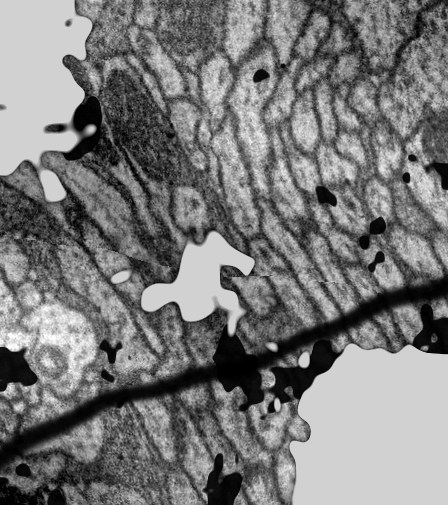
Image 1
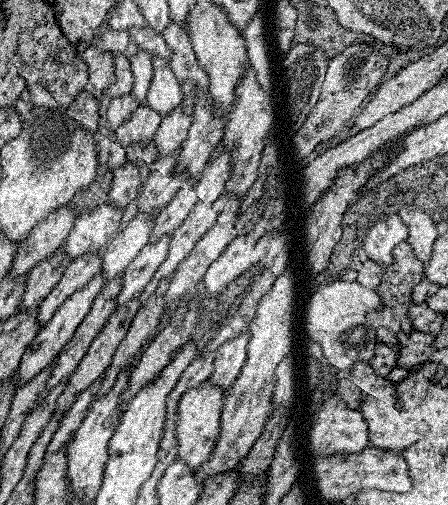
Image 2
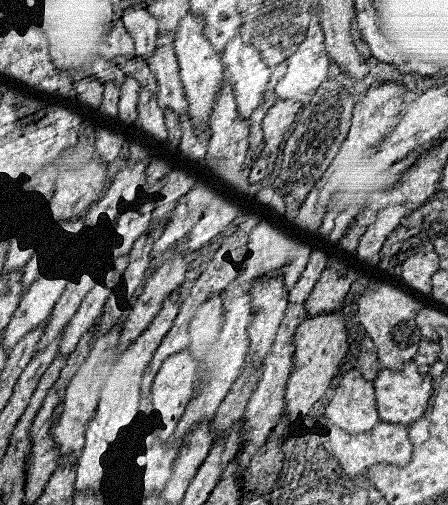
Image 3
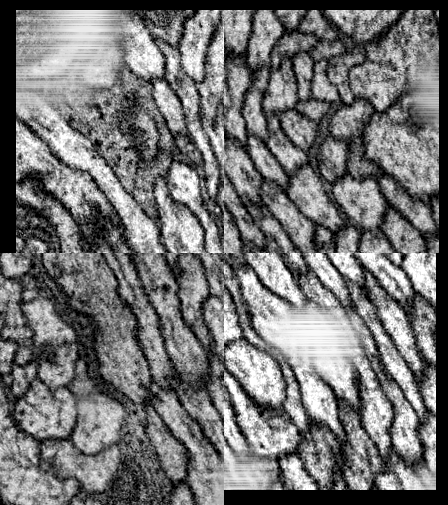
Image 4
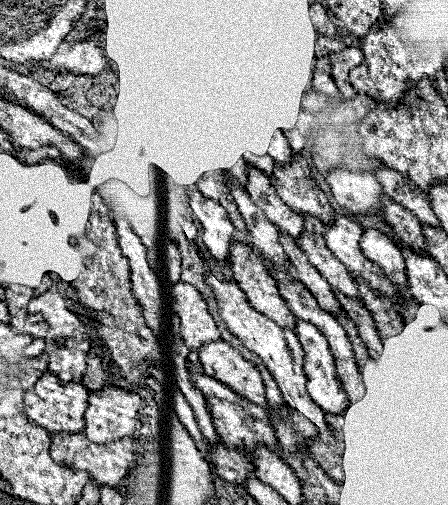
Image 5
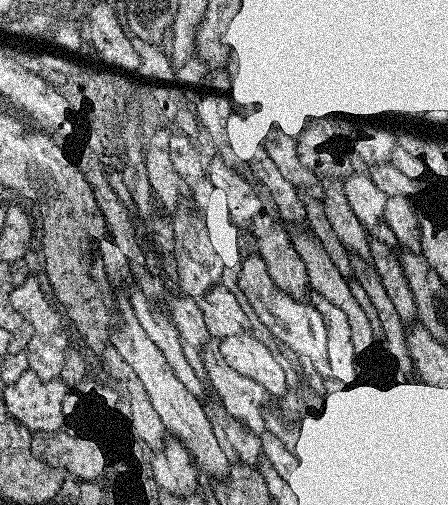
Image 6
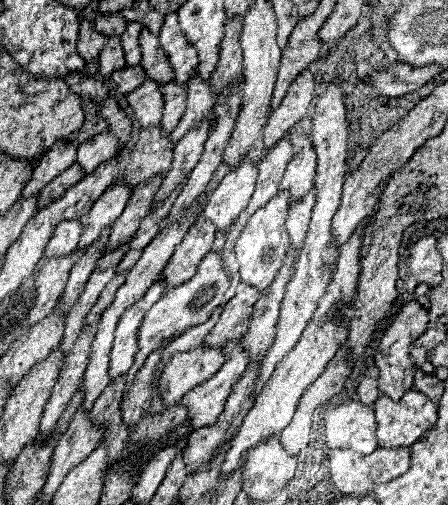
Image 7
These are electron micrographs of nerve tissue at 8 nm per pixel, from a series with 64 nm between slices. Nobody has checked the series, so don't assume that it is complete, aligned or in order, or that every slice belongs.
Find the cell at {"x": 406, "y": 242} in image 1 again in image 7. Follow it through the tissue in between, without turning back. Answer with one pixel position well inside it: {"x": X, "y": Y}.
{"x": 92, "y": 153}

